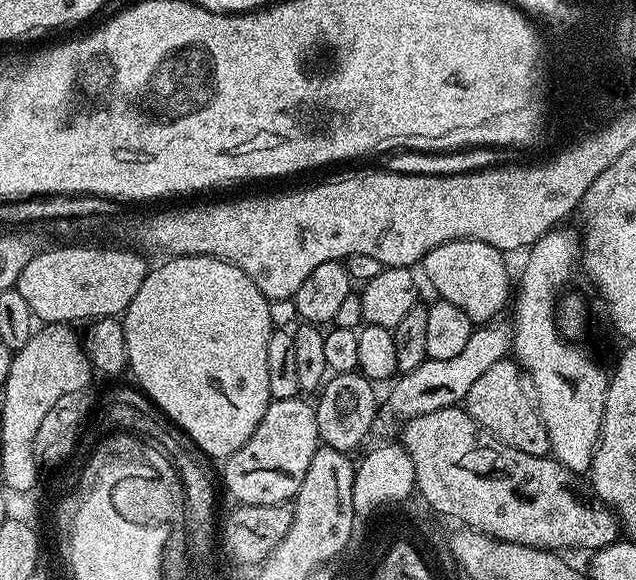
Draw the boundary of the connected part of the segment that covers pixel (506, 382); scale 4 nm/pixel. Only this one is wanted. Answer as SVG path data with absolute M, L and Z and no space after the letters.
M515 361L499 362L470 387L470 392L464 397L463 405L468 415L483 430L488 430L498 440L510 444L510 448L518 448L518 452L530 452L530 456L545 456L552 449L550 436L544 422L540 419L533 399L528 399L524 384L526 385L526 382L522 377L522 370Z

